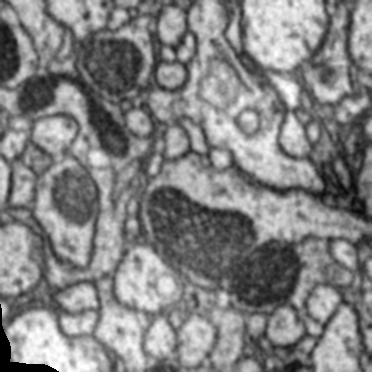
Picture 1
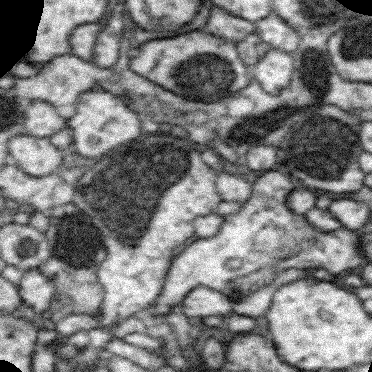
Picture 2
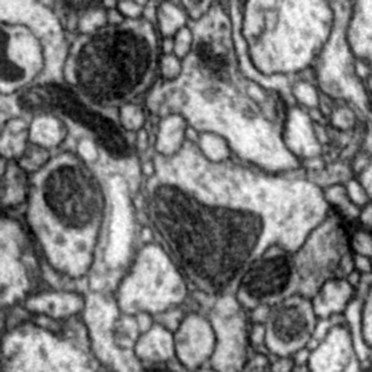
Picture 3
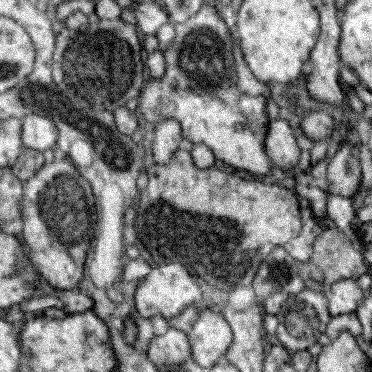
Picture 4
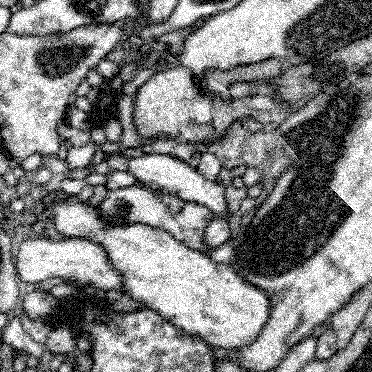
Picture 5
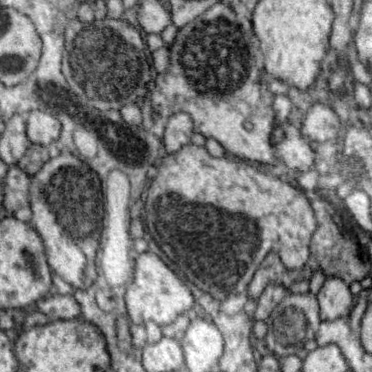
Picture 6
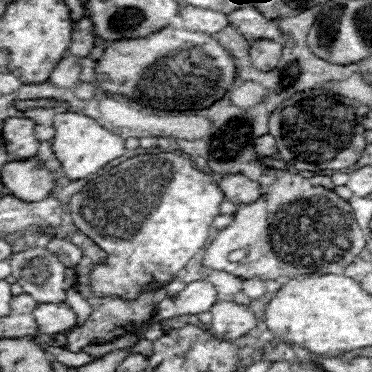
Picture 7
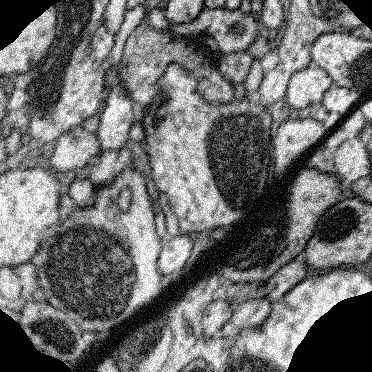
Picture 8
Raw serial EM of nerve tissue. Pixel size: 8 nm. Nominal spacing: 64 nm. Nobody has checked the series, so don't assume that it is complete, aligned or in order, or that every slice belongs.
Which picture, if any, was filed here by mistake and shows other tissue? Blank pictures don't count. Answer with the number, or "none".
5

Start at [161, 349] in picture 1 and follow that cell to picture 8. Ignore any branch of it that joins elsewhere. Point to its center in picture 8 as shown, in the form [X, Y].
[344, 99]

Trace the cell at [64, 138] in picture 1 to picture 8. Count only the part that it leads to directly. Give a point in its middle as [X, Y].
[215, 316]

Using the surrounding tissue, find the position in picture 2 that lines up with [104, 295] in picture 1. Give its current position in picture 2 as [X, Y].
[103, 78]

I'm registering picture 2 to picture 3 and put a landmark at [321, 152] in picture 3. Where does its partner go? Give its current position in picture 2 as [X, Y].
[184, 314]

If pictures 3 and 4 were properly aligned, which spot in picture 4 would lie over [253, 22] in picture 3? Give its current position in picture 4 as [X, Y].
[244, 26]

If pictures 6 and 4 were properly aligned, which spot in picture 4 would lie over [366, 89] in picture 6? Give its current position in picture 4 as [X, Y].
[353, 90]

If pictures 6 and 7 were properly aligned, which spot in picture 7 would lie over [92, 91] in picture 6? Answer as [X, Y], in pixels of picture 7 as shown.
[291, 111]

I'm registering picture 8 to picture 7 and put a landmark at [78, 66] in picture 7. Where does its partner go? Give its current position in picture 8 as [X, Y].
[347, 173]

